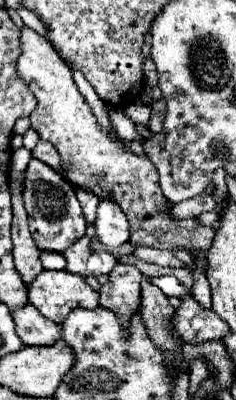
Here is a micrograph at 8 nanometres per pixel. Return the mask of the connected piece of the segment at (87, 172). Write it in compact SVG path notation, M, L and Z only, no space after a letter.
M27 25L21 27L21 55L17 59L17 73L37 99L37 107L29 115L29 121L39 133L39 139L55 145L69 183L89 187L89 191L93 191L97 197L111 197L121 205L131 225L131 243L159 249L183 247L195 253L201 251L201 255L209 249L215 229L203 227L195 219L171 221L169 213L161 213L167 207L167 199L159 189L155 165L147 157L137 157L129 149L121 149L105 131L99 129L91 107L77 91L67 63L55 53L43 35Z

